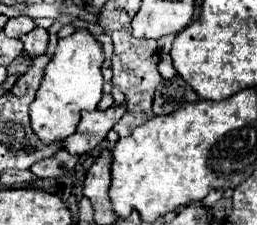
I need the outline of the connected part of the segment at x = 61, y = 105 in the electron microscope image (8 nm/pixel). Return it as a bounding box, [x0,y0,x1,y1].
[31,30,103,144]

